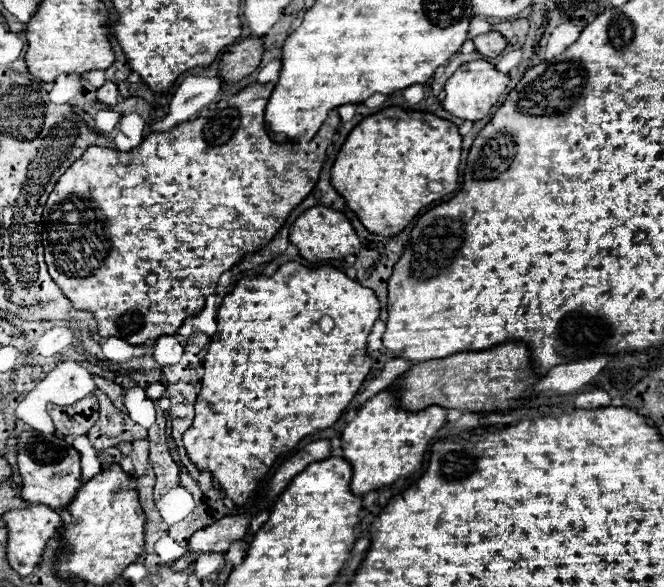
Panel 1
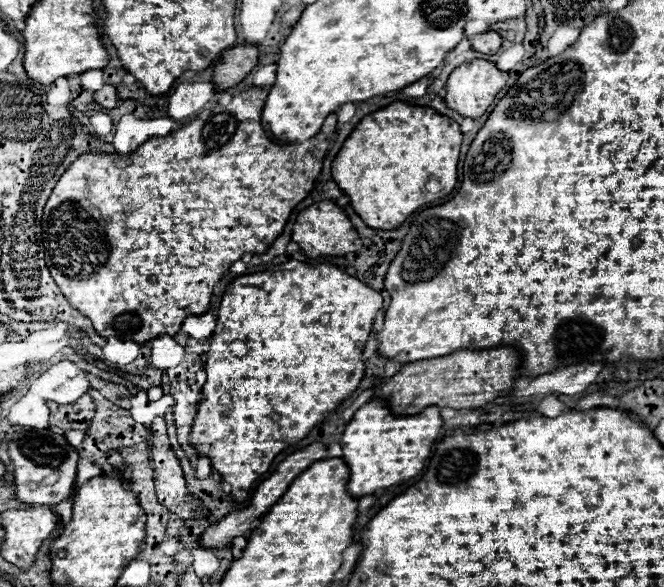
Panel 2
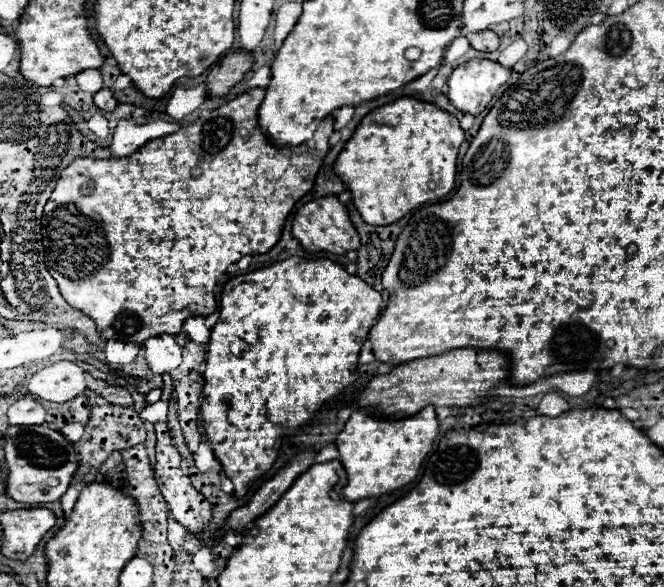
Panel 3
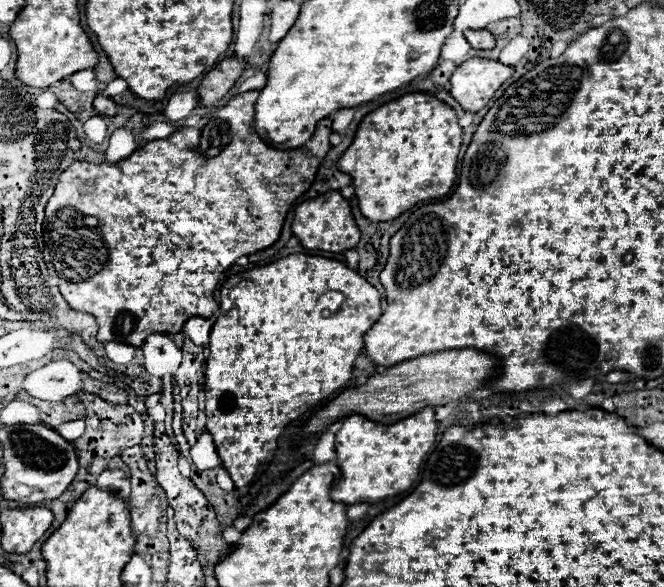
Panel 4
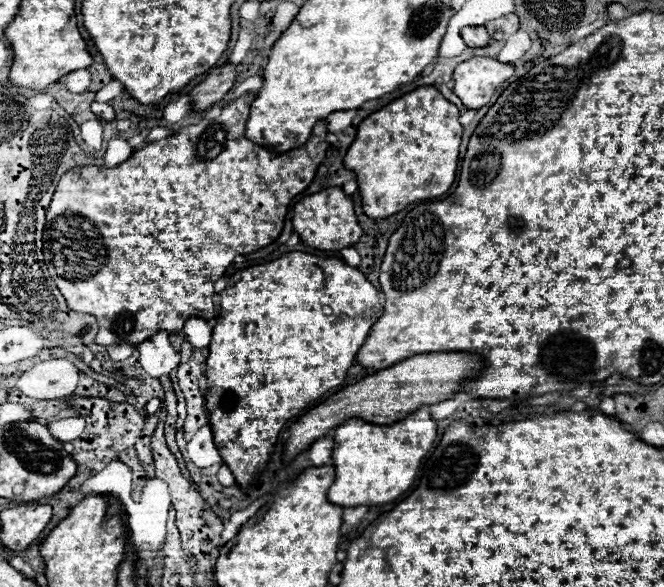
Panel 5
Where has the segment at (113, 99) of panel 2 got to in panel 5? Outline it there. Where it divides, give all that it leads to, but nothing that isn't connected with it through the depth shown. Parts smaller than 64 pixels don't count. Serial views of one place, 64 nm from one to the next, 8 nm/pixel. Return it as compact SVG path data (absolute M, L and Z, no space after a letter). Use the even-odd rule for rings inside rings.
M92 102L92 112L98 116L98 118L102 118L102 120L114 120L116 118L116 112L114 112L114 108L110 106L110 104L106 104L106 102Z

